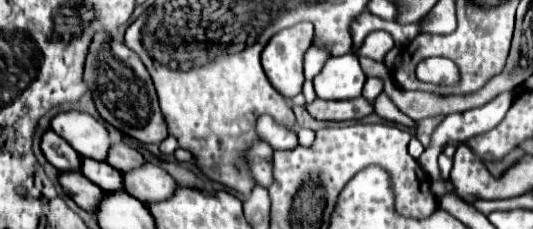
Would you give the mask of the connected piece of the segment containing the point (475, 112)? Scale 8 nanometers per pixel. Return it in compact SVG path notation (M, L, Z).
M505 91L505 93L501 93L501 95L497 95L495 99L491 99L489 103L485 103L483 107L475 107L475 109L469 109L469 111L463 111L463 113L453 113L453 115L447 115L439 125L437 125L437 129L433 131L433 135L431 135L431 143L429 143L429 147L423 151L423 155L417 159L419 161L419 165L429 173L429 177L431 179L439 179L439 167L437 167L437 157L443 153L443 149L445 149L445 145L449 143L449 141L455 141L455 143L465 143L467 139L471 139L471 137L475 137L475 135L481 135L481 133L485 133L485 131L489 131L489 129L493 129L503 117L505 117L505 113L507 113L507 109L511 107L511 101L513 101L513 91Z

